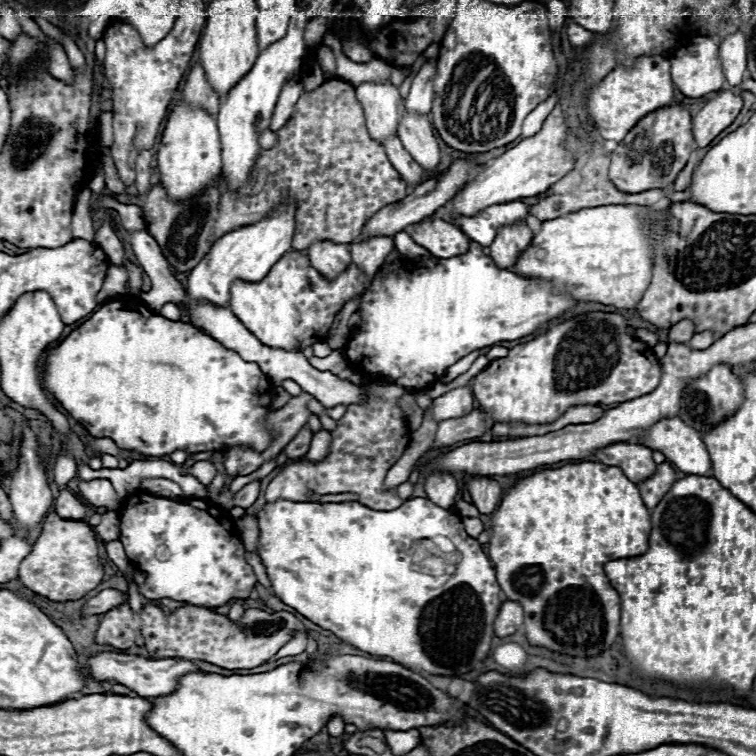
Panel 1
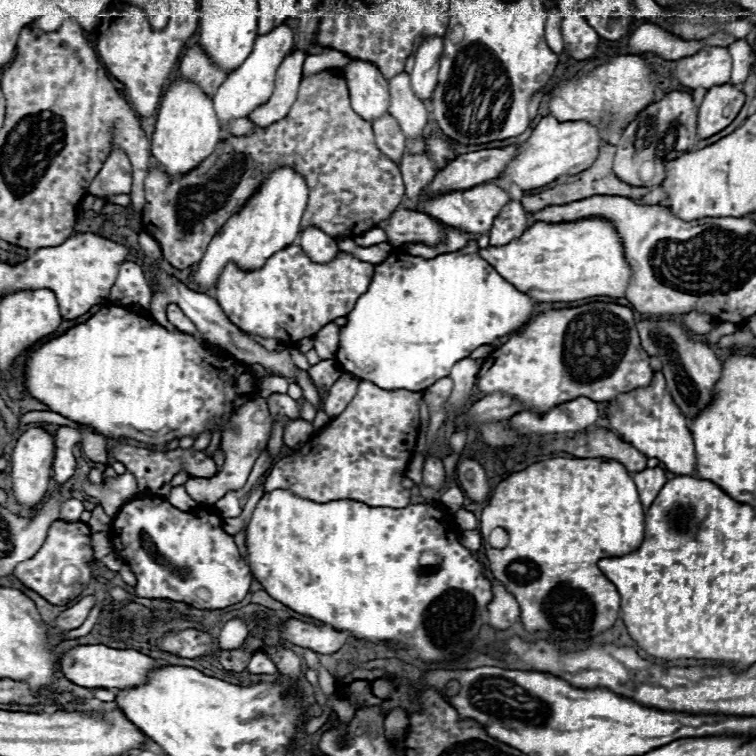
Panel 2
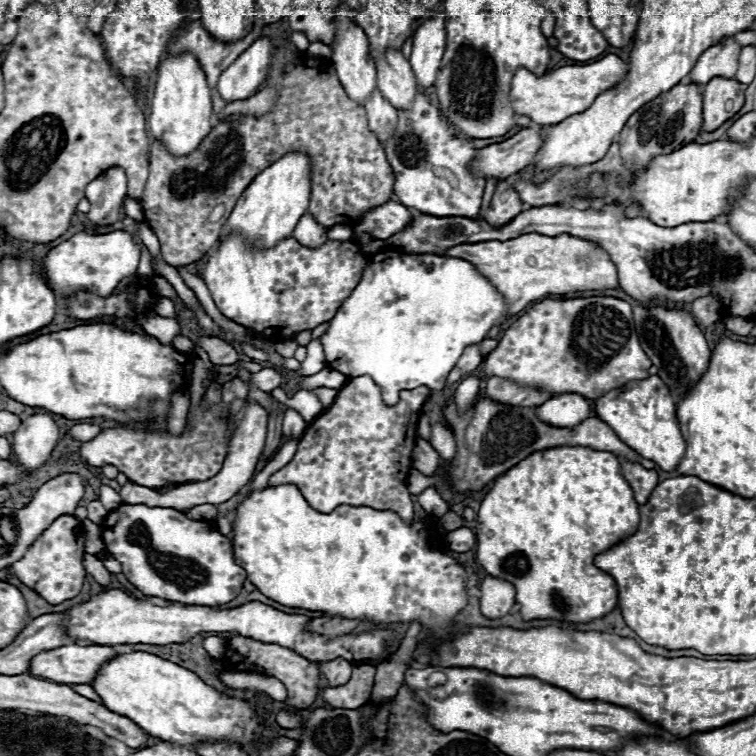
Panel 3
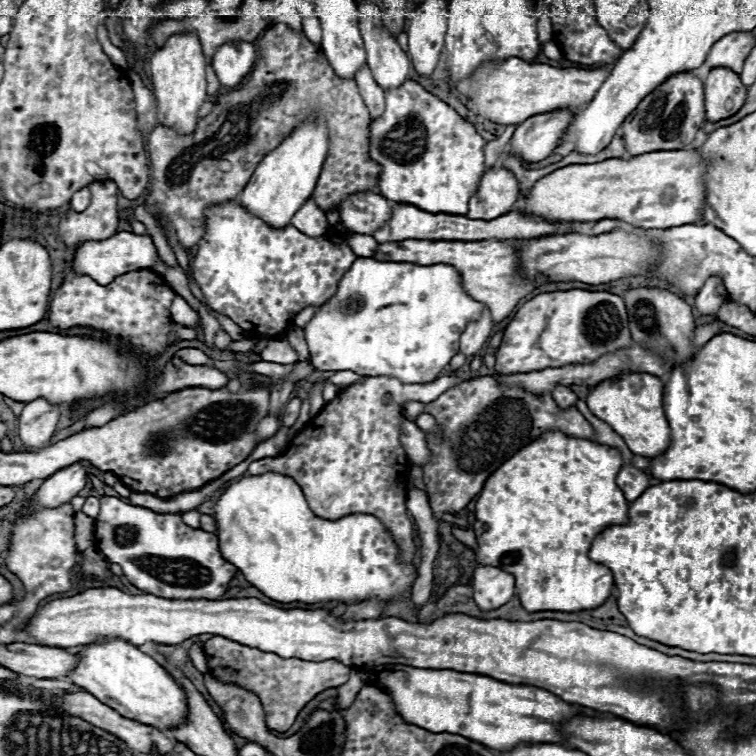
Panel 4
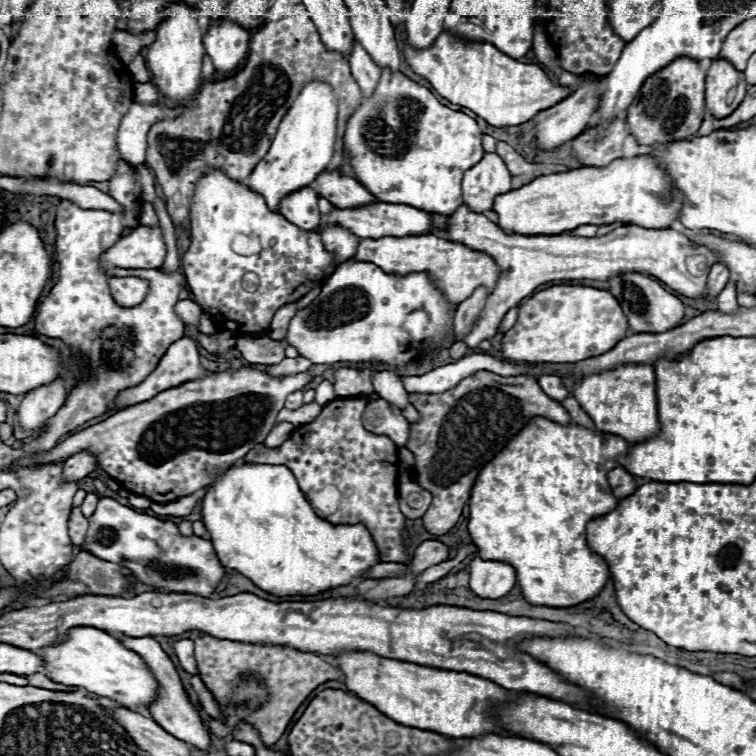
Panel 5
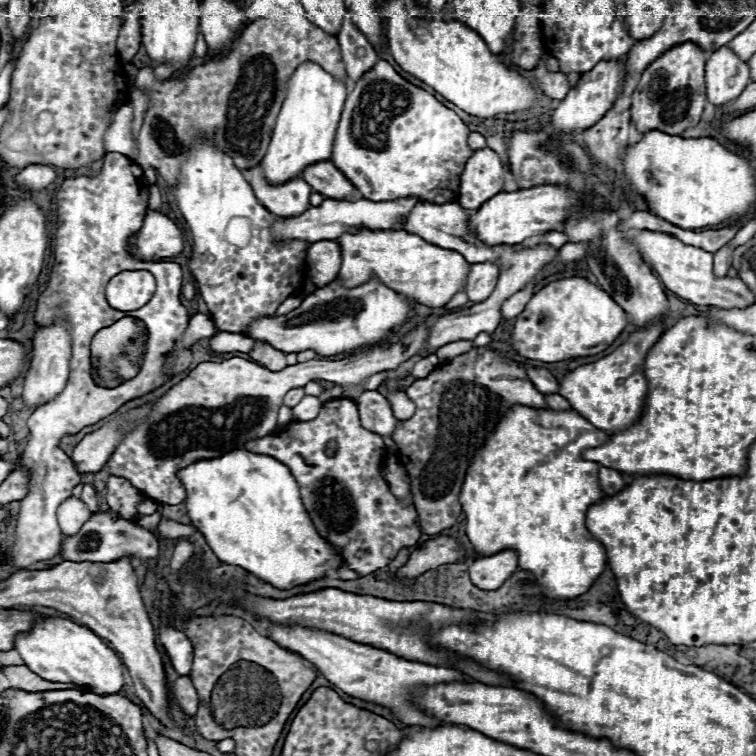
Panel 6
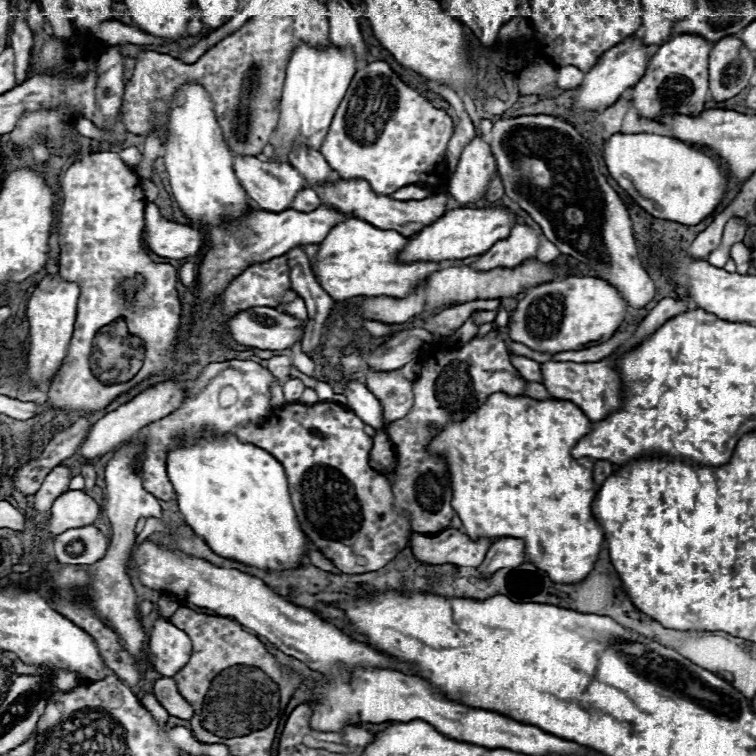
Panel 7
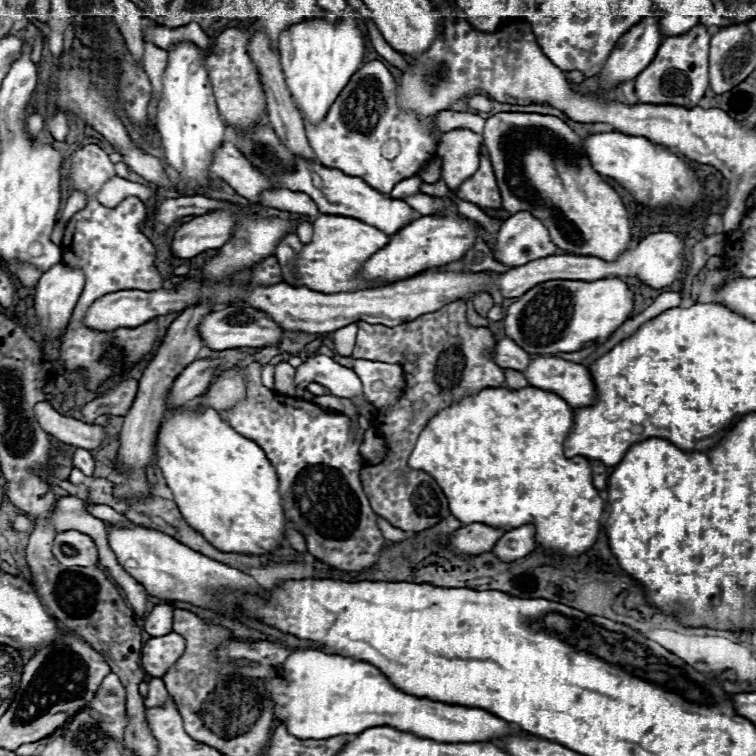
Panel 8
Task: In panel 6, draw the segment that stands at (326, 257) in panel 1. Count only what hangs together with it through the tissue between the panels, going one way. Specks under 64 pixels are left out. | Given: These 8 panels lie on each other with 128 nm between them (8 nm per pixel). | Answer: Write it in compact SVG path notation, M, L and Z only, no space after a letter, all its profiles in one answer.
M254 166L250 168L250 186L258 198L258 202L268 208L268 212L276 214L276 216L294 216L294 214L302 214L304 210L310 208L308 202L308 192L310 186L306 186L306 182L302 182L302 178L292 178L284 184L270 184L264 178L264 170L262 166Z

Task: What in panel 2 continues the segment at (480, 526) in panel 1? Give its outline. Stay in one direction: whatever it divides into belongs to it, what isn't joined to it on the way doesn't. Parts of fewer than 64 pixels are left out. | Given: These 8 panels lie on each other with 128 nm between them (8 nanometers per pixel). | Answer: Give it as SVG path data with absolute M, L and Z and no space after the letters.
M458 510L458 512L454 514L454 518L456 518L456 524L458 524L462 530L474 530L474 528L478 528L476 516L474 516L472 512L468 512L468 510Z

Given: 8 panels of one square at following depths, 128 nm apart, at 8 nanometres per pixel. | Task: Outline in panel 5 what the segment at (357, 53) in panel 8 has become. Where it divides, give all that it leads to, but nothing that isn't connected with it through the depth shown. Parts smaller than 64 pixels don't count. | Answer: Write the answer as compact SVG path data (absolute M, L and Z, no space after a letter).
M310 80L304 84L298 98L282 118L268 154L248 178L250 190L262 194L270 210L278 210L278 202L284 196L310 186L314 178L328 168L336 142L336 118L338 104L332 86L322 80Z

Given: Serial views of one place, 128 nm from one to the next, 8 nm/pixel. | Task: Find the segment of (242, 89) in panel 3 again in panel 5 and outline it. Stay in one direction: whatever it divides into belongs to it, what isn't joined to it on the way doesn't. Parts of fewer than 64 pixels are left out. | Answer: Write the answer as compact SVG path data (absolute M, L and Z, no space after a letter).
M212 18L204 32L204 48L220 76L230 76L246 58L250 32L230 20Z

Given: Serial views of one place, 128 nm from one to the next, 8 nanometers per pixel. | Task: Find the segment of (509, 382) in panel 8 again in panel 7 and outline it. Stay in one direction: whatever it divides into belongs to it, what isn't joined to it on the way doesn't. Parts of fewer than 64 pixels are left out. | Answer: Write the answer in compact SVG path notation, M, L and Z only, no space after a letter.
M526 382L526 384L524 384L524 394L526 394L526 396L530 396L530 398L538 398L538 400L552 398L540 382Z

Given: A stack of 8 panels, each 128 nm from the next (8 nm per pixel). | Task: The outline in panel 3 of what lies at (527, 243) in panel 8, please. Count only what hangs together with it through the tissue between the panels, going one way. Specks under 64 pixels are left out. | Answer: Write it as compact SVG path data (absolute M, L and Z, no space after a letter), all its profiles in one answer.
M480 342L478 344L472 344L472 346L466 346L464 354L460 356L456 368L462 370L464 376L470 376L482 362L482 354L480 354Z

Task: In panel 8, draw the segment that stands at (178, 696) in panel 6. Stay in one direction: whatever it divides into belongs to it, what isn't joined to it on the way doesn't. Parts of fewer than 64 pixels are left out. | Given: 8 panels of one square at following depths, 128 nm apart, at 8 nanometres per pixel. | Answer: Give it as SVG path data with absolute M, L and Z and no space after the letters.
M150 678L150 680L148 680L148 696L144 698L146 708L162 706L168 698L170 698L170 694L168 694L168 690L164 688L162 678Z

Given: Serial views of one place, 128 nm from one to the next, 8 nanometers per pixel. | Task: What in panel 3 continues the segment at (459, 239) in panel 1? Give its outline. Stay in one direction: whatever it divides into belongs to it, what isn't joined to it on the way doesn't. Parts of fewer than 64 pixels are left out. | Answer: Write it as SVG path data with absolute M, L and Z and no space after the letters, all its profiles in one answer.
M388 200L386 204L364 212L364 216L356 222L352 230L368 232L370 236L378 240L388 240L392 234L404 230L410 222L412 222L412 212L406 206L394 200Z

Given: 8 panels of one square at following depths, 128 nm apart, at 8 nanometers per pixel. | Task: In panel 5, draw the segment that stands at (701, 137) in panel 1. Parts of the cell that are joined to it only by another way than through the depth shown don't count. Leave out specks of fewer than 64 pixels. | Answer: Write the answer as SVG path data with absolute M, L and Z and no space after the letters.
M716 58L706 72L706 108L716 116L724 118L732 114L742 102L748 90L744 72L736 70L728 60Z

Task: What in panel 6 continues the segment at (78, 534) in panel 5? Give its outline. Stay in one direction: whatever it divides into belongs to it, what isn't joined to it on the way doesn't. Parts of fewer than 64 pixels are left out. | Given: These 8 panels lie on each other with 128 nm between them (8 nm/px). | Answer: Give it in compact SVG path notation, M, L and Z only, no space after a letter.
M70 496L58 506L56 516L58 516L58 526L62 534L76 534L82 528L82 524L92 516L92 512L80 498Z

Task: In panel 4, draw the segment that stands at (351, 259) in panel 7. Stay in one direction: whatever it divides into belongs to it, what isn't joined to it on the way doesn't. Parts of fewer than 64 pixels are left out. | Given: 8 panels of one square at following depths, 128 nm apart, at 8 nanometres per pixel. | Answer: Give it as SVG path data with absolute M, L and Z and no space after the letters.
M402 240L402 242L384 242L384 244L378 244L378 248L374 250L372 258L380 260L380 262L410 262L410 264L418 264L418 266L432 266L432 264L454 266L454 270L462 278L464 292L468 296L472 296L474 300L488 304L488 308L492 312L492 320L496 324L502 322L514 310L514 306L518 304L520 298L524 298L536 286L546 282L546 280L540 280L540 278L536 278L532 284L524 282L518 276L518 250L516 250L516 246L510 244L510 242L500 242L500 240L480 240L480 242L464 242L464 240Z

